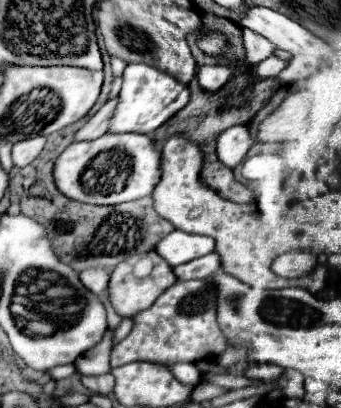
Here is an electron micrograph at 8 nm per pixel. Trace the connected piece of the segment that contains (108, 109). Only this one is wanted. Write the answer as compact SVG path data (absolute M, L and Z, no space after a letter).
M111 98L91 120L85 122L83 128L77 130L75 140L95 140L103 136L109 130L109 120L113 118L115 108L117 108L117 98Z

